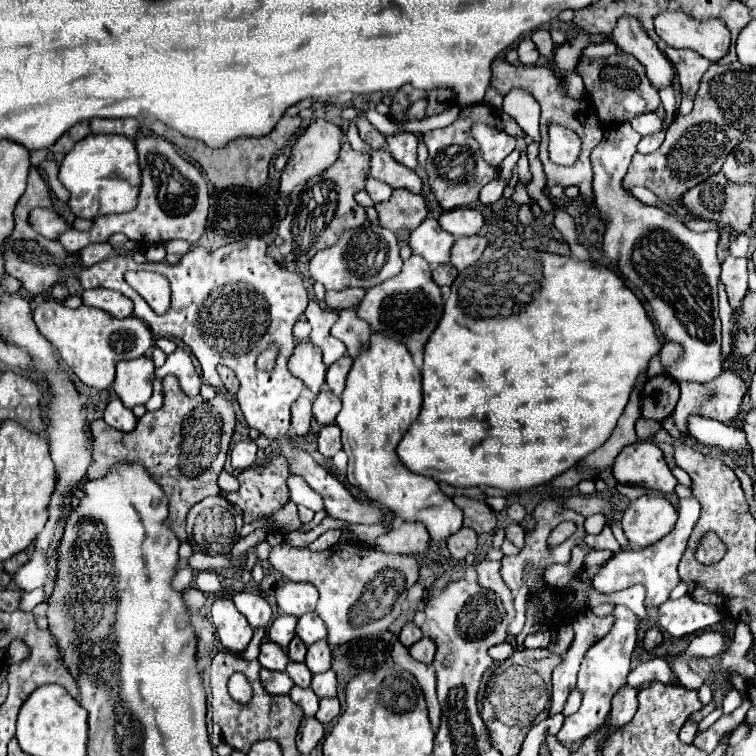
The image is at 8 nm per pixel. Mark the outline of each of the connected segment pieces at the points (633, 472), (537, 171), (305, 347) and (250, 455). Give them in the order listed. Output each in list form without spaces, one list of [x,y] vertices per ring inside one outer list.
[[[637,441],[621,449],[613,463],[613,477],[623,485],[641,485],[665,493],[673,493],[677,485],[661,449],[649,441]]]
[[[532,142],[527,146],[526,150],[530,171],[532,173],[532,180],[527,186],[527,192],[536,200],[543,212],[551,212],[554,210],[554,207],[549,197],[544,192],[544,188],[546,186],[546,175],[538,158],[539,143]]]
[[[299,343],[293,351],[293,357],[289,359],[289,371],[299,377],[315,395],[321,391],[321,385],[325,383],[325,363],[321,361],[321,349],[315,345]]]
[[[253,441],[249,443],[237,443],[231,451],[231,457],[233,457],[233,467],[251,467],[255,463],[255,453],[257,453],[257,445]]]

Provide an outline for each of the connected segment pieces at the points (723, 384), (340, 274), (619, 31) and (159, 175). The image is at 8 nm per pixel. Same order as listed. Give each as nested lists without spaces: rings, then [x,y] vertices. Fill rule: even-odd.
[[[723,365],[721,373],[715,379],[711,379],[707,383],[679,381],[679,387],[681,387],[681,397],[679,397],[679,403],[677,403],[671,417],[673,417],[673,423],[675,423],[677,431],[681,433],[681,437],[687,437],[687,419],[691,415],[715,419],[715,421],[721,421],[725,425],[737,425],[739,423],[739,403],[741,403],[743,395],[747,393],[749,385],[737,371],[733,371],[729,365]],[[711,393],[715,393],[715,395],[711,397]]]
[[[365,221],[365,225],[345,231],[337,245],[327,247],[319,251],[309,261],[309,275],[313,281],[319,281],[325,285],[325,289],[341,291],[345,287],[361,287],[369,289],[373,285],[379,285],[381,281],[387,281],[389,277],[397,275],[401,271],[401,257],[397,247],[397,237],[393,231],[381,229],[377,221]]]
[[[621,17],[611,39],[617,43],[621,51],[633,55],[645,67],[645,73],[655,89],[665,89],[673,83],[675,77],[673,65],[657,49],[655,41],[647,37],[645,29],[637,25],[637,21],[633,21],[631,17]]]
[[[139,137],[135,141],[139,151],[139,167],[141,167],[141,189],[139,201],[133,211],[127,213],[111,213],[93,219],[93,227],[89,231],[69,229],[59,241],[65,251],[77,253],[85,245],[105,243],[113,233],[123,233],[127,239],[135,243],[155,243],[163,245],[171,239],[185,239],[189,243],[197,243],[205,231],[207,215],[209,215],[209,189],[201,171],[183,159],[175,147],[163,137]]]

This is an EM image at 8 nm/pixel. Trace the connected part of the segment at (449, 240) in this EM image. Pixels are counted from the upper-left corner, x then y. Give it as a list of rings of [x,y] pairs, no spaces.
[[[425,219],[417,231],[411,233],[409,247],[415,255],[421,255],[431,267],[449,263],[449,253],[453,247],[455,237],[443,231],[437,219]]]

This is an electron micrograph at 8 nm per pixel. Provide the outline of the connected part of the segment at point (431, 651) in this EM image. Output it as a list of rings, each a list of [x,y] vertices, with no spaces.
[[[423,637],[421,641],[417,641],[417,643],[413,643],[413,645],[409,647],[409,653],[411,653],[413,659],[431,665],[431,661],[433,661],[433,657],[435,657],[435,649],[437,649],[437,647],[435,647],[433,639]]]

